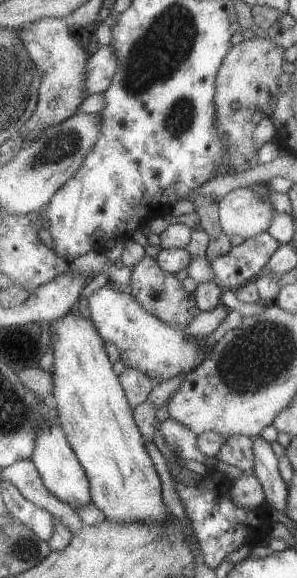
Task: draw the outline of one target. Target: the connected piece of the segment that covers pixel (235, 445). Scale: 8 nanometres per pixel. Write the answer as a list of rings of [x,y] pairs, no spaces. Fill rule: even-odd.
[[[233,436],[224,440],[217,460],[236,467],[243,475],[252,475],[254,455],[252,440],[245,436]]]

